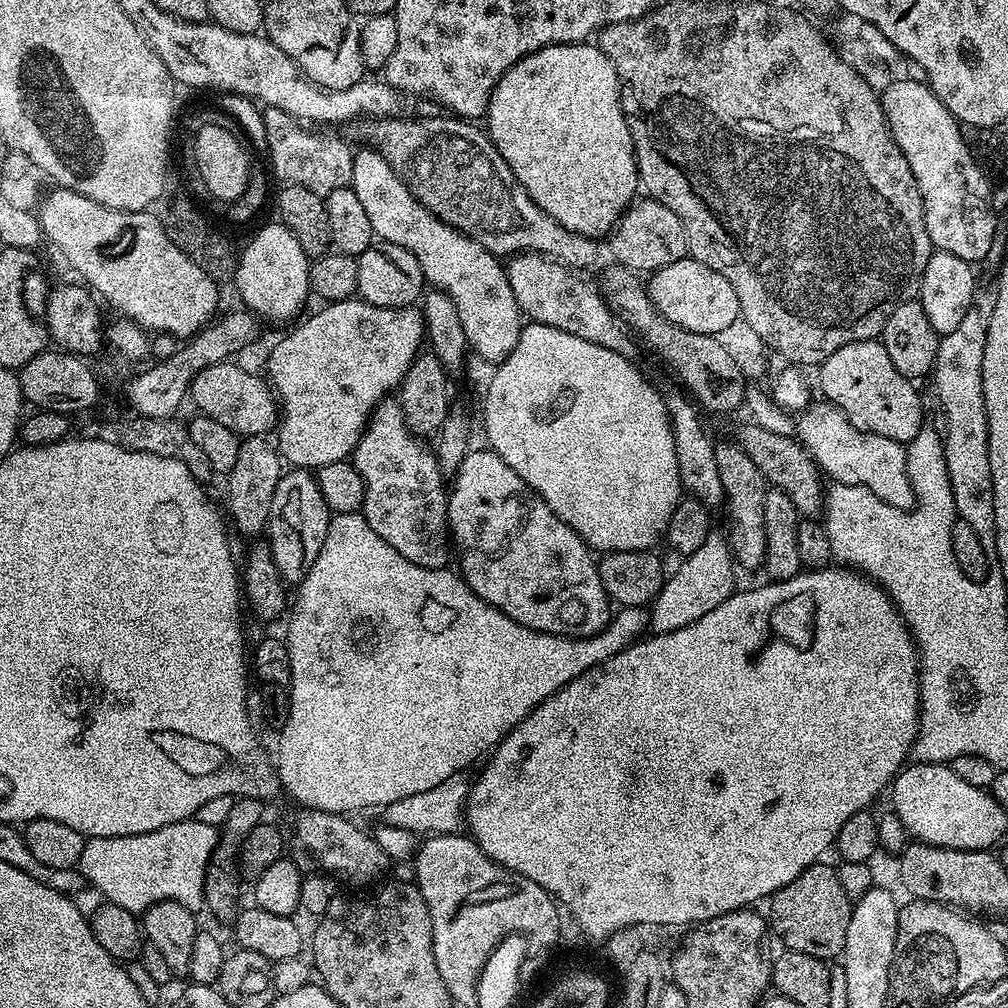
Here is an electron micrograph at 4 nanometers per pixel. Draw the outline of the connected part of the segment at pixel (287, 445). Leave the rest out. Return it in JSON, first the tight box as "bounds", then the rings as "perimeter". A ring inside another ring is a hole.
{"bounds":[266,298,426,470],"perimeter":[[[353,298],[334,300],[320,307],[324,308],[313,316],[305,315],[293,332],[286,333],[273,346],[266,371],[266,379],[278,397],[278,451],[292,468],[305,470],[330,466],[330,462],[351,457],[372,419],[372,411],[387,397],[384,396],[387,392],[395,393],[399,389],[406,370],[410,370],[416,357],[421,355],[426,340],[424,317],[412,306],[379,308]]]}

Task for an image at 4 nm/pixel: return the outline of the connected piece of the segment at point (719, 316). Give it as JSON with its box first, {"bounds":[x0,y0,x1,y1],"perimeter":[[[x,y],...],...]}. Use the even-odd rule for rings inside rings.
{"bounds":[646,258,741,336],"perimeter":[[[685,258],[670,262],[670,266],[662,266],[647,277],[646,287],[654,307],[671,324],[685,328],[688,332],[720,336],[735,320],[741,319],[738,294],[734,294],[734,286],[730,286],[722,274],[710,270],[710,266],[697,260]]]}

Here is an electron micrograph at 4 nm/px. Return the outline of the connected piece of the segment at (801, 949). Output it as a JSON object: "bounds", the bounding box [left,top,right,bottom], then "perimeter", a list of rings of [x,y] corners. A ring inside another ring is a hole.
{"bounds":[770,862,853,962],"perimeter":[[[817,862],[809,866],[805,872],[798,874],[794,882],[782,886],[772,893],[772,916],[770,928],[780,935],[783,947],[790,952],[810,954],[825,962],[831,956],[839,957],[846,946],[846,930],[850,926],[853,900],[842,890],[842,882],[838,882],[838,874],[833,865]]]}

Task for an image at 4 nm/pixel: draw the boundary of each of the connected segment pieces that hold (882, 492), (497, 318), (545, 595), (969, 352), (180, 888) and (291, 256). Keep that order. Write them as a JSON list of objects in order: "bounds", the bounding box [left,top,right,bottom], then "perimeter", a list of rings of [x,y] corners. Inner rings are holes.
[{"bounds":[794,402,916,511],"perimeter":[[[827,402],[819,403],[813,403],[799,413],[794,432],[821,473],[838,484],[866,485],[875,497],[895,509],[908,511],[915,507],[916,496],[906,470],[905,445],[894,442],[894,438],[882,438],[882,434],[858,430],[858,426],[848,421],[846,414]]]},{"bounds":[350,148,522,366],"perimeter":[[[362,148],[354,154],[354,170],[352,171],[352,183],[350,187],[361,200],[361,205],[369,217],[373,237],[377,241],[402,246],[418,258],[418,266],[422,266],[422,274],[425,281],[435,291],[444,292],[458,306],[458,318],[462,318],[462,330],[466,330],[468,347],[473,353],[477,352],[484,360],[489,360],[492,366],[498,366],[518,346],[518,338],[522,327],[522,313],[518,302],[515,301],[514,292],[507,280],[505,265],[490,250],[474,238],[462,234],[458,229],[452,228],[446,222],[442,222],[426,206],[422,206],[414,198],[411,190],[404,185],[403,180],[397,176],[382,154],[372,148]]]},{"bounds":[448,450,614,638],"perimeter":[[[491,450],[483,451],[469,451],[468,457],[462,462],[462,466],[458,466],[448,492],[448,530],[451,543],[454,545],[455,555],[456,552],[460,555],[460,565],[458,565],[460,575],[474,590],[474,594],[478,594],[478,598],[484,601],[485,605],[492,607],[493,604],[500,611],[497,613],[501,617],[515,622],[519,627],[521,624],[522,627],[529,628],[532,632],[553,632],[553,637],[556,638],[561,636],[586,637],[603,631],[612,619],[614,608],[602,586],[597,561],[588,545],[584,543],[583,538],[578,533],[570,530],[570,526],[566,526],[566,522],[562,522],[562,518],[558,518],[558,514],[554,514],[554,510],[550,510],[550,506],[546,506],[544,499],[529,484],[522,482],[522,478],[518,478],[518,474],[514,474],[514,470],[510,470],[510,466],[506,466],[506,462],[502,462],[500,455]]]},{"bounds":[936,310,996,542],"perimeter":[[[973,310],[962,318],[962,323],[954,330],[943,333],[936,355],[936,388],[940,391],[940,404],[944,407],[944,453],[946,454],[946,470],[950,474],[950,486],[954,494],[954,506],[957,517],[965,520],[967,525],[985,542],[996,539],[994,526],[994,486],[990,474],[990,454],[988,453],[988,419],[986,418],[986,402],[982,394],[982,358],[986,354],[986,330],[988,321],[985,313]]]},{"bounds":[78,818,220,914],"perimeter":[[[201,818],[170,822],[170,826],[162,826],[158,830],[150,830],[146,834],[130,834],[129,836],[90,836],[85,839],[82,858],[78,870],[83,874],[85,881],[92,884],[104,895],[103,899],[114,906],[122,906],[122,910],[130,910],[137,914],[163,900],[173,900],[186,906],[194,914],[199,908],[205,907],[204,879],[208,861],[212,859],[216,843],[220,840],[219,827],[207,824]]]},{"bounds":[234,222,310,324],"perimeter":[[[273,222],[273,224],[266,225],[265,228],[258,229],[253,234],[252,241],[242,248],[236,261],[234,285],[236,284],[236,292],[240,295],[241,302],[244,303],[241,305],[261,321],[269,320],[272,324],[284,324],[287,320],[292,319],[295,321],[305,311],[305,309],[303,310],[304,303],[310,300],[309,263],[310,257],[302,250],[302,246],[298,246],[298,238],[294,238],[294,234],[290,234],[286,225]]]}]

